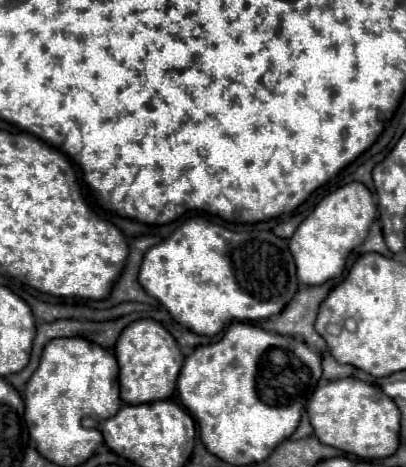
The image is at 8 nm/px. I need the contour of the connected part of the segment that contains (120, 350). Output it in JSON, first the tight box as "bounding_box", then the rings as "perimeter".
{"bounding_box":[114,320,184,404],"perimeter":[[[136,320],[126,326],[116,342],[114,354],[120,366],[120,398],[126,404],[146,404],[166,400],[176,390],[176,376],[180,374],[184,356],[172,334],[156,320]]]}

